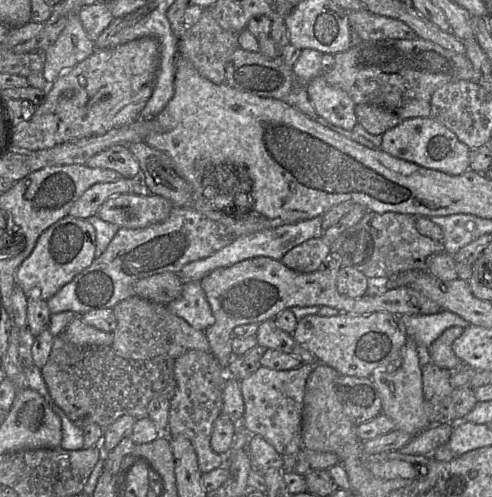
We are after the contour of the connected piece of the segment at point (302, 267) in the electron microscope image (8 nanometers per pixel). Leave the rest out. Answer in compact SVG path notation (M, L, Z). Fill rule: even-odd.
M321 237L311 238L289 250L280 261L291 270L310 273L318 270L331 252L332 246Z

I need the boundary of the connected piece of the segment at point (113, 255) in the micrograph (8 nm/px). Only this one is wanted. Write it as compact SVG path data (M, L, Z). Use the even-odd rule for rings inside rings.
M173 207L164 221L140 229L120 228L106 250L92 264L77 274L69 283L47 300L51 314L72 311L76 315L102 308L113 308L119 302L134 295L133 286L140 279L166 272L176 273L188 263L206 258L226 245L236 236L219 224L191 207Z

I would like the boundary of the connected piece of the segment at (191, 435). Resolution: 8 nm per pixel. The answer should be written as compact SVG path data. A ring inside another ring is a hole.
M189 350L176 359L174 376L177 389L170 400L166 434L168 436L184 436L190 440L203 474L225 466L224 455L214 452L210 441L213 423L223 410L223 390L227 380L226 370L212 353Z

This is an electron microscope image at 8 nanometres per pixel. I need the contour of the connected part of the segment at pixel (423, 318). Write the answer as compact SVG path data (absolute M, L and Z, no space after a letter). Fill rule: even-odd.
M448 310L425 315L406 315L404 323L408 338L411 338L421 350L427 350L433 341L446 329L460 326L466 329L469 324L459 315Z

